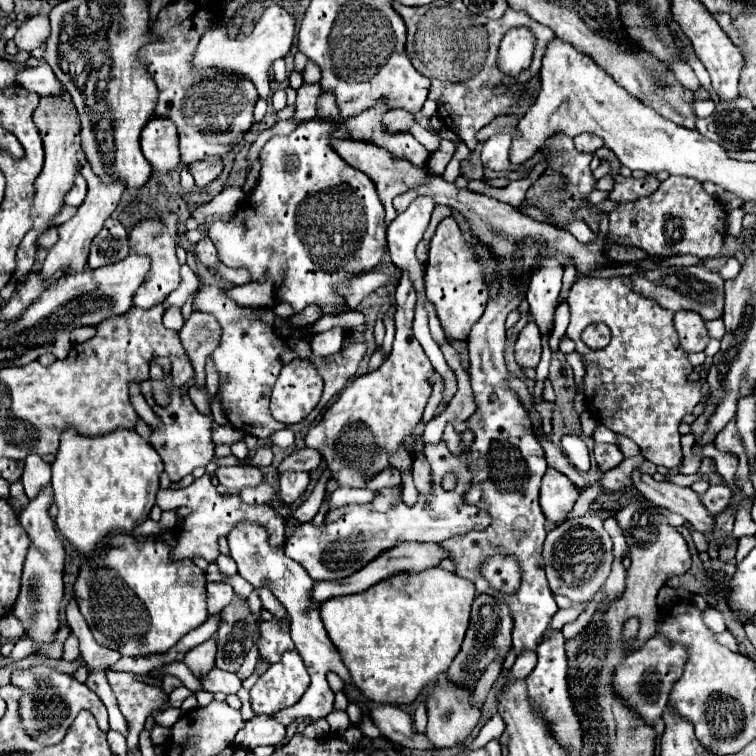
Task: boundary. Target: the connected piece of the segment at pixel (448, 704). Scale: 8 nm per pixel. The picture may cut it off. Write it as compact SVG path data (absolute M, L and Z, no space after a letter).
M438 682L432 692L428 694L428 726L426 726L426 736L430 740L430 744L438 750L442 748L454 748L458 744L462 744L470 732L474 730L474 726L478 726L480 720L480 710L470 708L470 690L464 688L452 688L452 684L448 682Z

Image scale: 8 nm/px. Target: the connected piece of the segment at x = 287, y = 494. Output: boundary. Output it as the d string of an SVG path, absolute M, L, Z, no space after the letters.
M286 472L284 476L280 476L280 482L278 482L280 502L292 504L294 500L298 500L306 492L308 482L310 482L308 472Z

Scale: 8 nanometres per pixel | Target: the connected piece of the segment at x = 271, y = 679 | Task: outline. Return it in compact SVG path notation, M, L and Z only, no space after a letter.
M286 650L252 686L250 704L256 714L272 714L296 704L308 688L308 672L298 650Z

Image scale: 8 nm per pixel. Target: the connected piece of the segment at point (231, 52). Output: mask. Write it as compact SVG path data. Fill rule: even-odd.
M272 4L264 10L262 18L256 22L252 34L242 38L230 38L226 28L212 28L202 38L194 52L192 68L196 72L208 72L208 70L220 70L228 74L240 74L254 82L260 98L268 98L270 94L270 80L268 70L276 58L284 58L292 46L294 38L294 16L280 8L278 4Z

